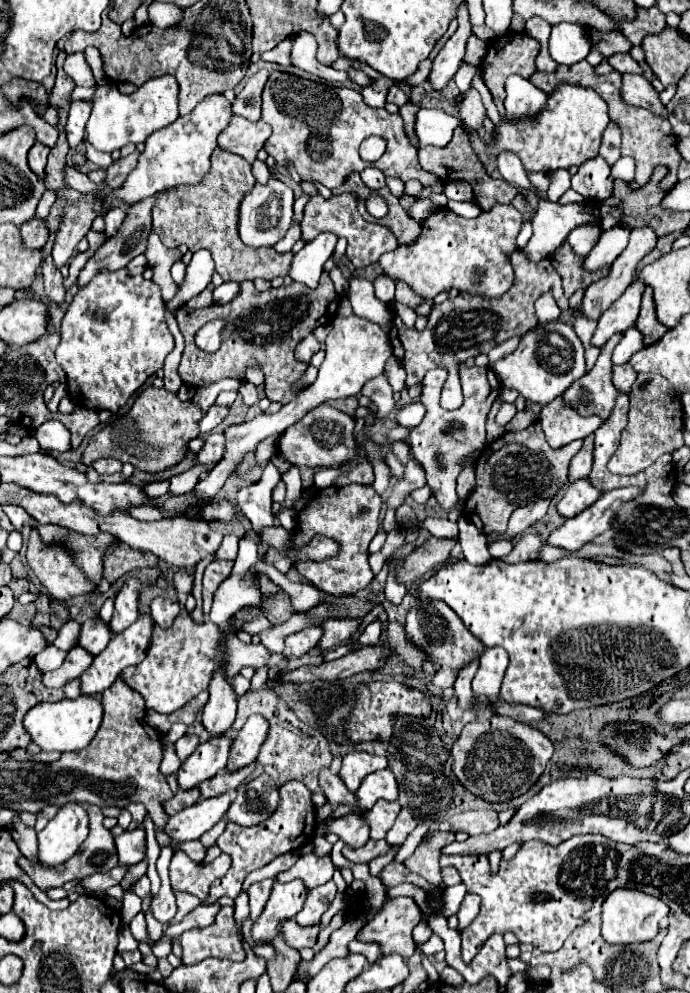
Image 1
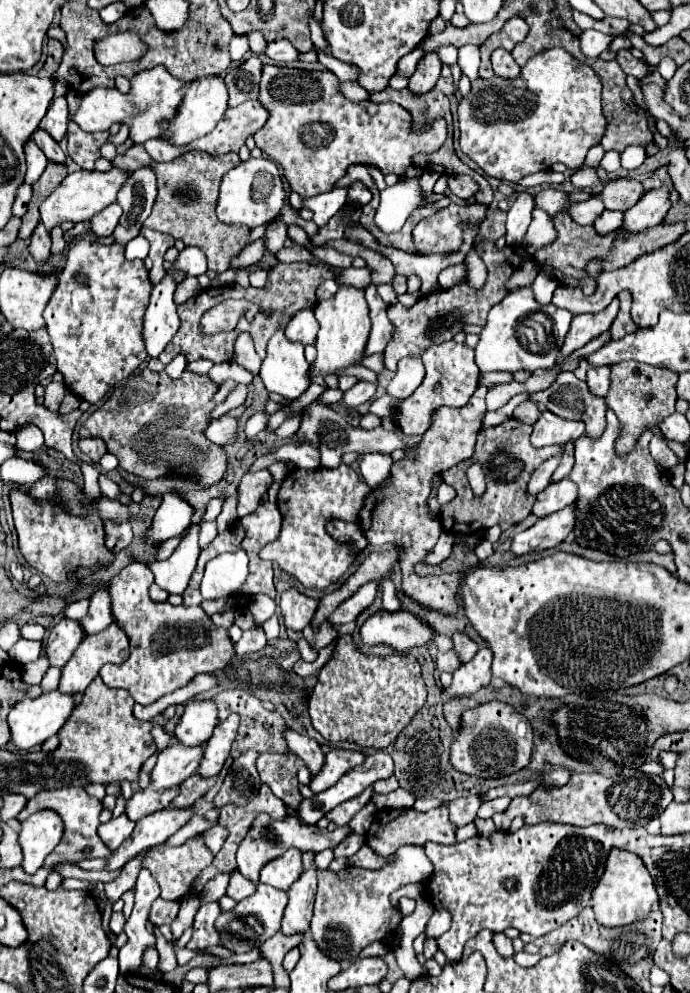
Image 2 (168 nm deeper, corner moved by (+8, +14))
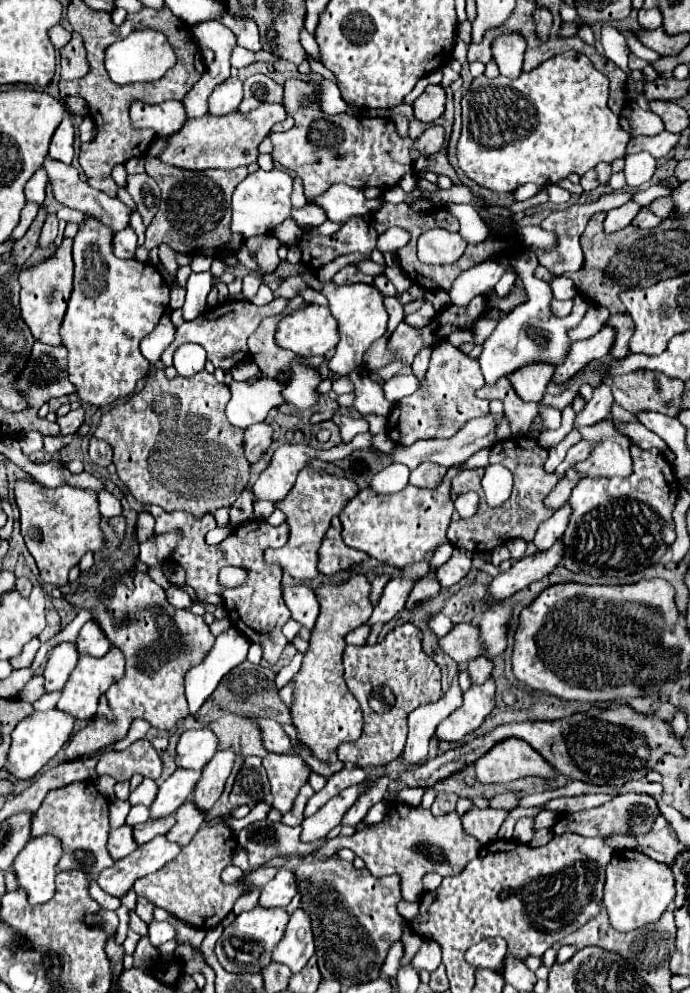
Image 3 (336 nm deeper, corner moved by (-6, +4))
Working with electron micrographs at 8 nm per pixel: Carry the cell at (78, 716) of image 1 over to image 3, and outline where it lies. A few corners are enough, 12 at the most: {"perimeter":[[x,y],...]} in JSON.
{"perimeter":[[32,712],[14,728],[4,768],[32,780],[70,740],[74,718]]}

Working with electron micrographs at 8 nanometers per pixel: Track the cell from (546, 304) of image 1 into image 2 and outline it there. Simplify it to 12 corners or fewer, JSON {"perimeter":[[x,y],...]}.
{"perimeter":[[540,270],[532,282],[540,306],[550,304],[558,288],[556,276]]}

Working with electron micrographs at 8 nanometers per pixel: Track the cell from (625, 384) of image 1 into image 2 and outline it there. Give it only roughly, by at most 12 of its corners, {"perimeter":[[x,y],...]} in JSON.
{"perimeter":[[590,366],[586,380],[596,396],[606,396],[610,366]]}

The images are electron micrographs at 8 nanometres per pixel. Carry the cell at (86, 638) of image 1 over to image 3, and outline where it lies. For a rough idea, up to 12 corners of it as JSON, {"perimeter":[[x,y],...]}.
{"perimeter":[[74,642],[52,650],[42,672],[46,692],[62,690],[78,662]]}

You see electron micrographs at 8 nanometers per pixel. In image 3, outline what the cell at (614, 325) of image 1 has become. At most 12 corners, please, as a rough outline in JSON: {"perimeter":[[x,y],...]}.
{"perimeter":[[602,328],[570,344],[564,364],[552,376],[564,384],[586,364],[604,358],[614,344],[614,328]]}

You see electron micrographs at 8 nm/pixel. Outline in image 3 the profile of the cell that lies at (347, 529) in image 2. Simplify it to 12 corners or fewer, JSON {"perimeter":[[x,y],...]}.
{"perimeter":[[334,518],[320,548],[318,570],[324,576],[346,570],[368,554],[342,542]]}

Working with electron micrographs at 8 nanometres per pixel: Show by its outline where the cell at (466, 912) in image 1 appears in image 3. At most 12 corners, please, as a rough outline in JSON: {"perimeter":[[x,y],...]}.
{"perimeter":[[424,940],[412,968],[434,972],[440,966],[440,946]]}

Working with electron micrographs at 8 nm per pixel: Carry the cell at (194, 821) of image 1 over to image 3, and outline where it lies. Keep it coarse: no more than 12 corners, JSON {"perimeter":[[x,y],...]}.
{"perimeter":[[166,836],[138,846],[102,870],[96,882],[122,898],[138,878],[160,870],[178,852]]}

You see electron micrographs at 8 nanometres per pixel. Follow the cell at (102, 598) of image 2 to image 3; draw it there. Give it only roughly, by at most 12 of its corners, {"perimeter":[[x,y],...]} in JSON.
{"perimeter":[[86,622],[76,648],[86,656],[104,656],[110,642],[94,622]]}

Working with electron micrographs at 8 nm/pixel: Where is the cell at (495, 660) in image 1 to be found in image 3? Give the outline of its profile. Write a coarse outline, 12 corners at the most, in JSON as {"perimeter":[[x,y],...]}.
{"perimeter":[[494,678],[464,692],[464,704],[436,728],[460,742],[494,710]]}

